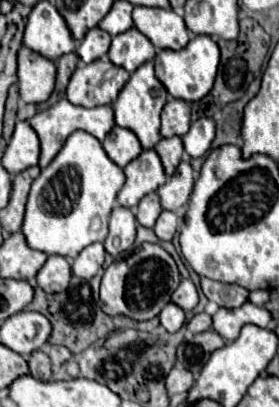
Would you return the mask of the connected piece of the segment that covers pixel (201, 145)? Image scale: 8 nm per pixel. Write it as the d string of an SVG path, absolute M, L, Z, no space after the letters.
M200 118L196 120L188 134L182 136L184 150L190 158L200 158L210 150L210 144L214 140L214 120L212 118Z

